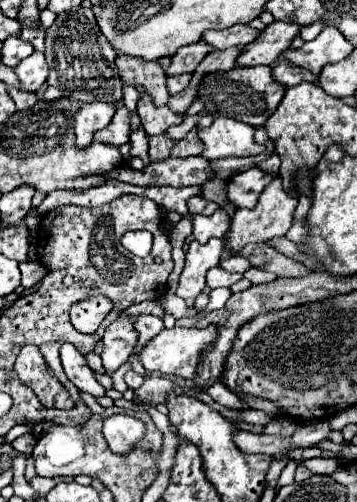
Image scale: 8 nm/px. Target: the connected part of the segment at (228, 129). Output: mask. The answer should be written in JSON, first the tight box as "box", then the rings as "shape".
{"box":[198,115,266,159],"shape":[[[216,115],[210,127],[198,129],[198,137],[206,145],[206,159],[228,159],[228,157],[250,157],[264,153],[266,147],[254,141],[254,127],[234,121],[230,117]]]}

